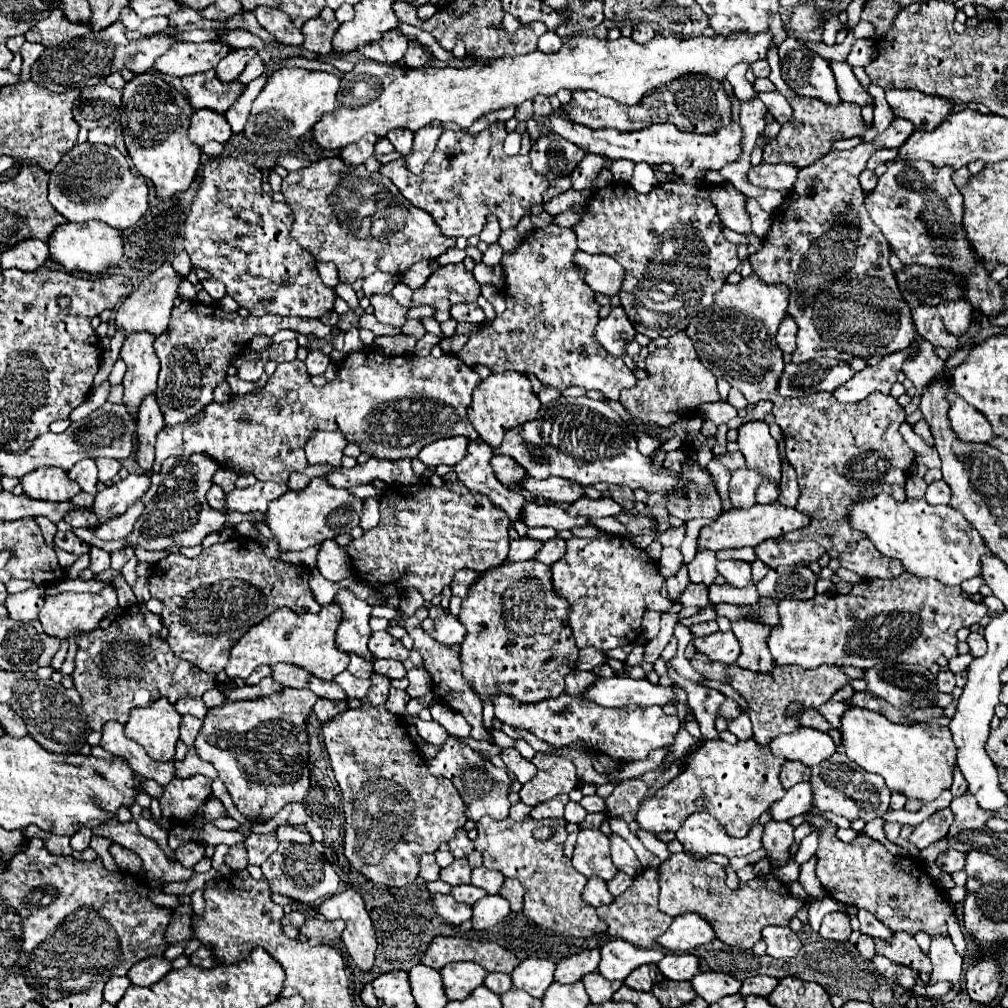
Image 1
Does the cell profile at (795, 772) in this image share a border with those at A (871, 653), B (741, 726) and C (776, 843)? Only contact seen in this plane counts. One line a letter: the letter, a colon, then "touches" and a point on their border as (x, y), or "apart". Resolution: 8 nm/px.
A: apart
B: apart
C: apart

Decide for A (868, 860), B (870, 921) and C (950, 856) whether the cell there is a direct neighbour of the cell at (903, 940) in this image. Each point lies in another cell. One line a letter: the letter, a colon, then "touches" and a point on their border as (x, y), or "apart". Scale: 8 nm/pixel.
A: touches (904, 931)
B: touches (884, 939)
C: apart

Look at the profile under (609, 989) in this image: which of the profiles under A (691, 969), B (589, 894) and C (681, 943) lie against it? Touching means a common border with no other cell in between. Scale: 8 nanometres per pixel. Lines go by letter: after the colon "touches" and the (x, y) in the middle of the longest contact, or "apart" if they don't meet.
A: apart
B: apart
C: apart

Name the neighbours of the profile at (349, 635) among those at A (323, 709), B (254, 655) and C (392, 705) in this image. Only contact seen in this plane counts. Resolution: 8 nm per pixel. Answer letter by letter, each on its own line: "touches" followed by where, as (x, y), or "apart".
A: apart
B: touches (338, 628)
C: apart

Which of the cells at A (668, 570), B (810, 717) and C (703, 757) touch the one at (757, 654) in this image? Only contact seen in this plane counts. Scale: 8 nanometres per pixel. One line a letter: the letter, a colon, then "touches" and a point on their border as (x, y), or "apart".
A: apart
B: apart
C: apart

